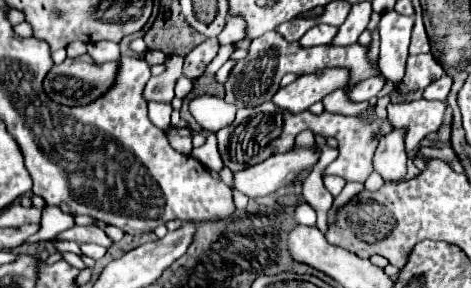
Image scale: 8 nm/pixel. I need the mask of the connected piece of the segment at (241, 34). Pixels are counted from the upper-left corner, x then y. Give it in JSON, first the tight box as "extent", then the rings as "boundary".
{"extent":[218,17,246,45],"boundary":[[[242,17],[228,18],[223,31],[218,35],[220,45],[232,45],[245,38],[246,23]]]}

